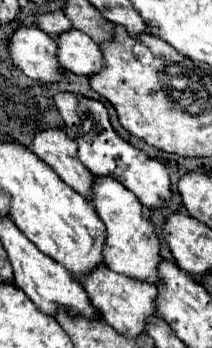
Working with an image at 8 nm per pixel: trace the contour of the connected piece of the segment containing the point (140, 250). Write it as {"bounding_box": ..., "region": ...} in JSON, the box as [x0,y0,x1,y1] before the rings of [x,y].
{"bounding_box":[92,176,162,284],"region":[[[106,176],[106,178],[96,178],[96,182],[94,182],[92,206],[108,230],[106,248],[104,248],[106,266],[112,272],[124,274],[128,278],[142,280],[148,284],[158,284],[160,282],[158,264],[162,260],[160,240],[156,236],[154,224],[150,222],[150,218],[144,216],[144,208],[140,204],[140,200],[130,190],[122,188],[122,184],[118,184],[118,180],[110,180]]]}

